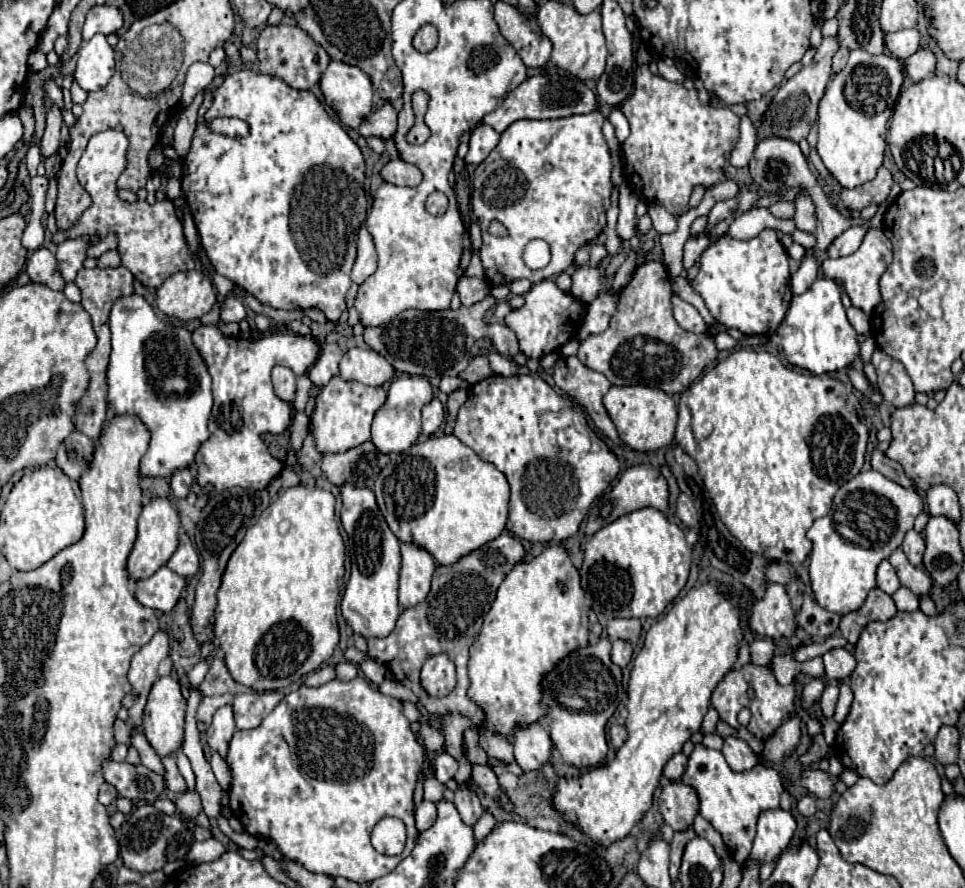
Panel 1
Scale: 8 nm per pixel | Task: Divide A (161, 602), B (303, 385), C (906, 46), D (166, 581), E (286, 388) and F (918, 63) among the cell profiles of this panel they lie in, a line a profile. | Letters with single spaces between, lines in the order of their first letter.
A D
B
C
E
F

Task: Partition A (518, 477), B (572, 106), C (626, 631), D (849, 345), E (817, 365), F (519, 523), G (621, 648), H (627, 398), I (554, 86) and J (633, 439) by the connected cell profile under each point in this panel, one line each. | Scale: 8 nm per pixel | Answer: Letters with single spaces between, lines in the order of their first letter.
A F
B I
C
D E
G
H J

